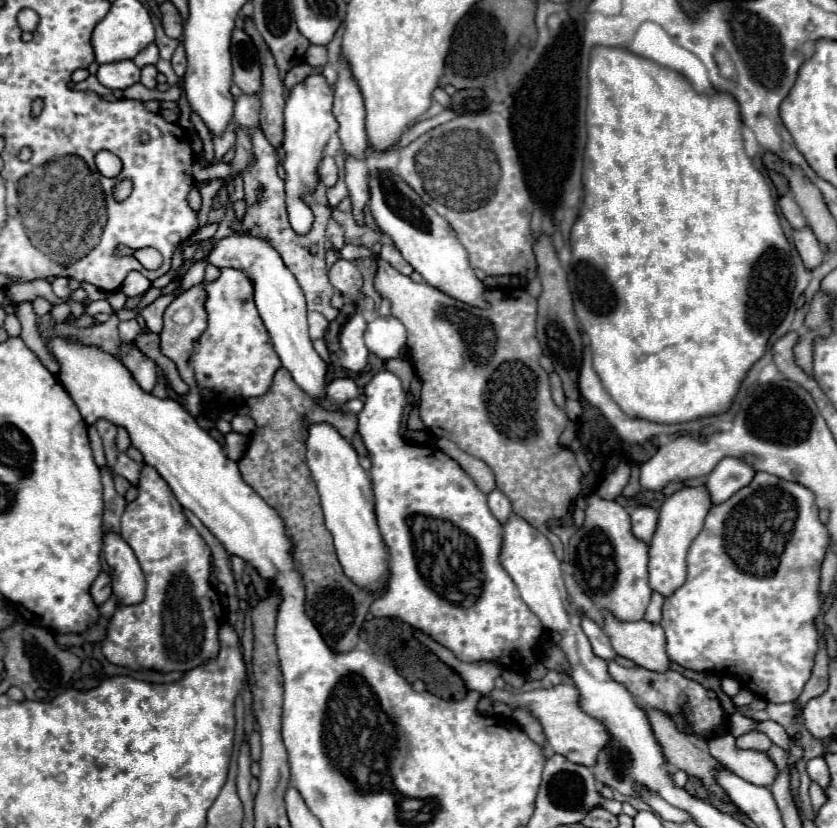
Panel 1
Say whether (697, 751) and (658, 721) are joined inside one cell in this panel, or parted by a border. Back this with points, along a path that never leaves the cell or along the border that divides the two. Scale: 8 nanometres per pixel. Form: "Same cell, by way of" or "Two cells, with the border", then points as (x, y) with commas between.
Same cell, by way of (696, 751)

